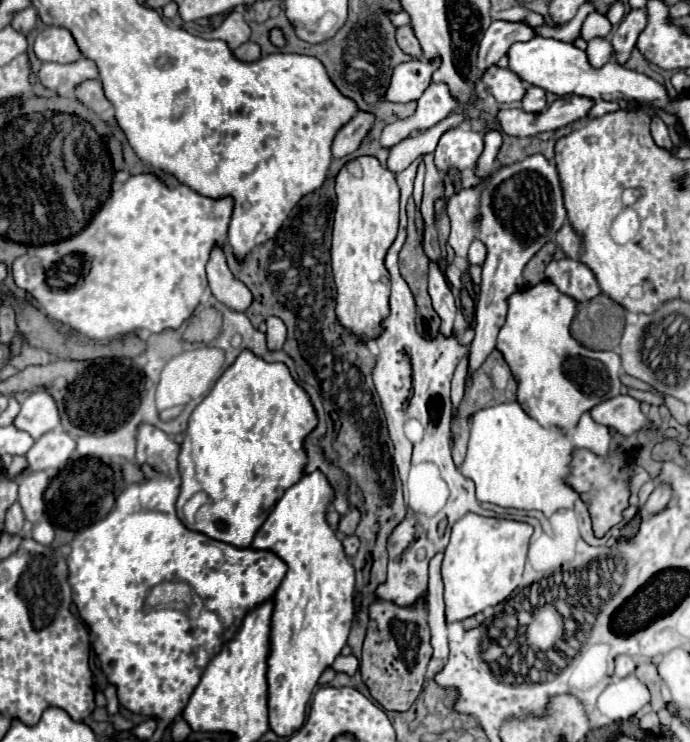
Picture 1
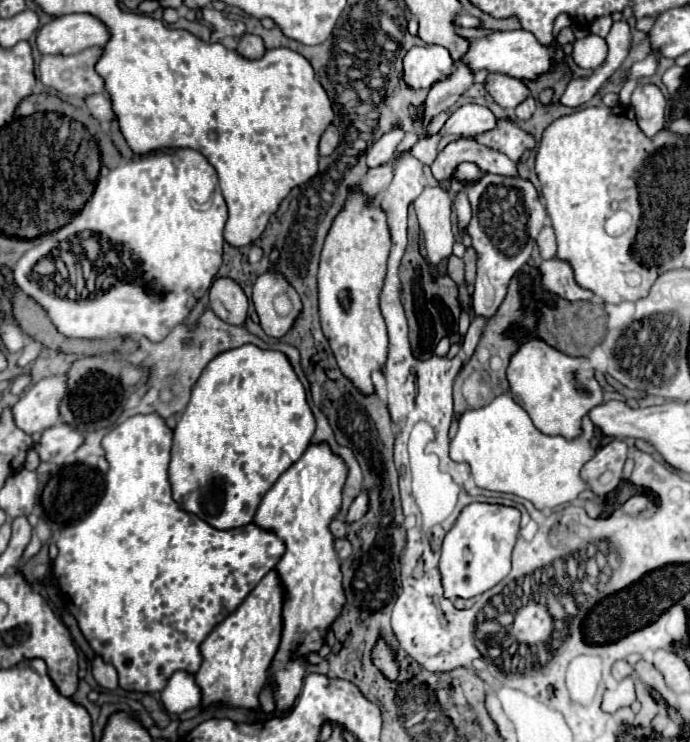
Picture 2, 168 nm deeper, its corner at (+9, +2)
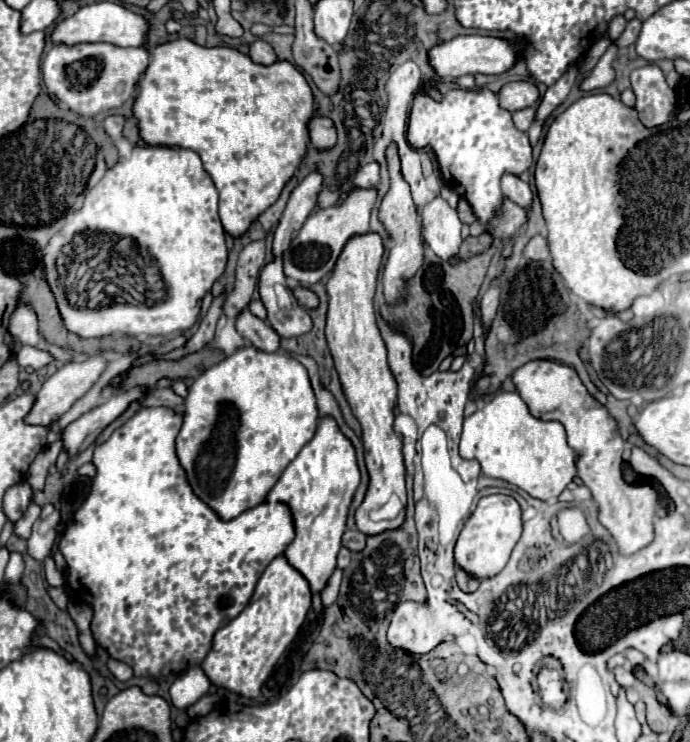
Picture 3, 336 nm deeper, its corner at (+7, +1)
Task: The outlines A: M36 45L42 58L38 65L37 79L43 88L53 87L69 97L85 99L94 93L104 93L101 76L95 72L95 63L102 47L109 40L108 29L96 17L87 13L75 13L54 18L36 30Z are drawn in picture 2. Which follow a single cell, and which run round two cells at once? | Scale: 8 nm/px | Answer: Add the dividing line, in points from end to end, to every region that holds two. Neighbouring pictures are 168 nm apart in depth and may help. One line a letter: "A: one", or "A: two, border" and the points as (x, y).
A: two, border (101, 48), (94, 45), (72, 54), (49, 53), (42, 56)

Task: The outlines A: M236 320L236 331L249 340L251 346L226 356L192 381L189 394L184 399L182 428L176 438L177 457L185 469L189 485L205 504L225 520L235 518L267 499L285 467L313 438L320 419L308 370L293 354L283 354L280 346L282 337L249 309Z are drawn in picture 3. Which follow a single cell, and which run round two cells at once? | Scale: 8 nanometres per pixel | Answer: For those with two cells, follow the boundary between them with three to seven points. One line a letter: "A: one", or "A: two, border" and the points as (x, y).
A: two, border (251, 345), (269, 352), (280, 351)

